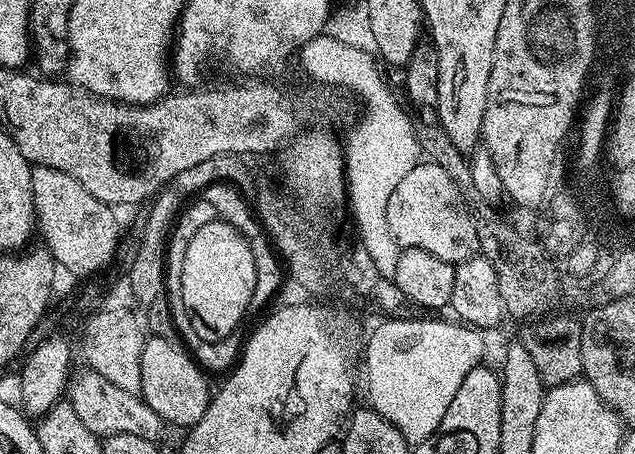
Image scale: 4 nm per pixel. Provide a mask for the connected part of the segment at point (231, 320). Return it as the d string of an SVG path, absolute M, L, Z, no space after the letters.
M217 220L204 225L186 244L186 260L182 260L182 304L186 304L186 316L190 316L190 328L198 332L198 340L229 341L240 321L250 314L253 296L254 252L250 252L250 244L230 224Z

